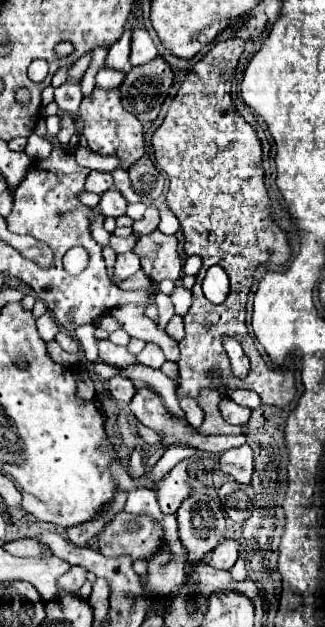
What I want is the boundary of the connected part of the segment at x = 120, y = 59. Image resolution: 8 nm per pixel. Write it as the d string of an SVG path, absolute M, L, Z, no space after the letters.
M125 29L123 37L109 49L105 67L115 67L121 71L131 71L131 63L129 63L129 47L131 47L131 31Z

